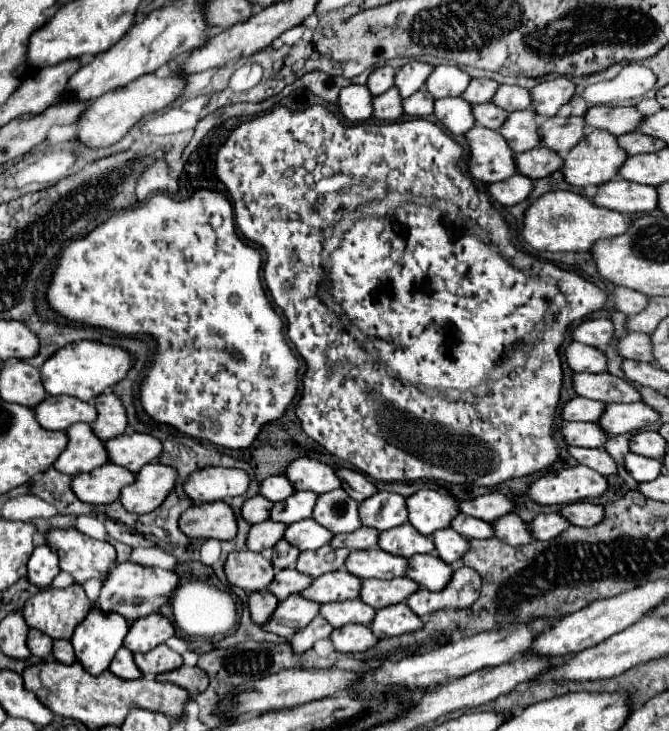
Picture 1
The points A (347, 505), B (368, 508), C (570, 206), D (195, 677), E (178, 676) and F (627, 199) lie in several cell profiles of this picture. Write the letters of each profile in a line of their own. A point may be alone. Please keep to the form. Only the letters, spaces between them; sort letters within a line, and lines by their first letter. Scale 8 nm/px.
A
B
C
D E
F

